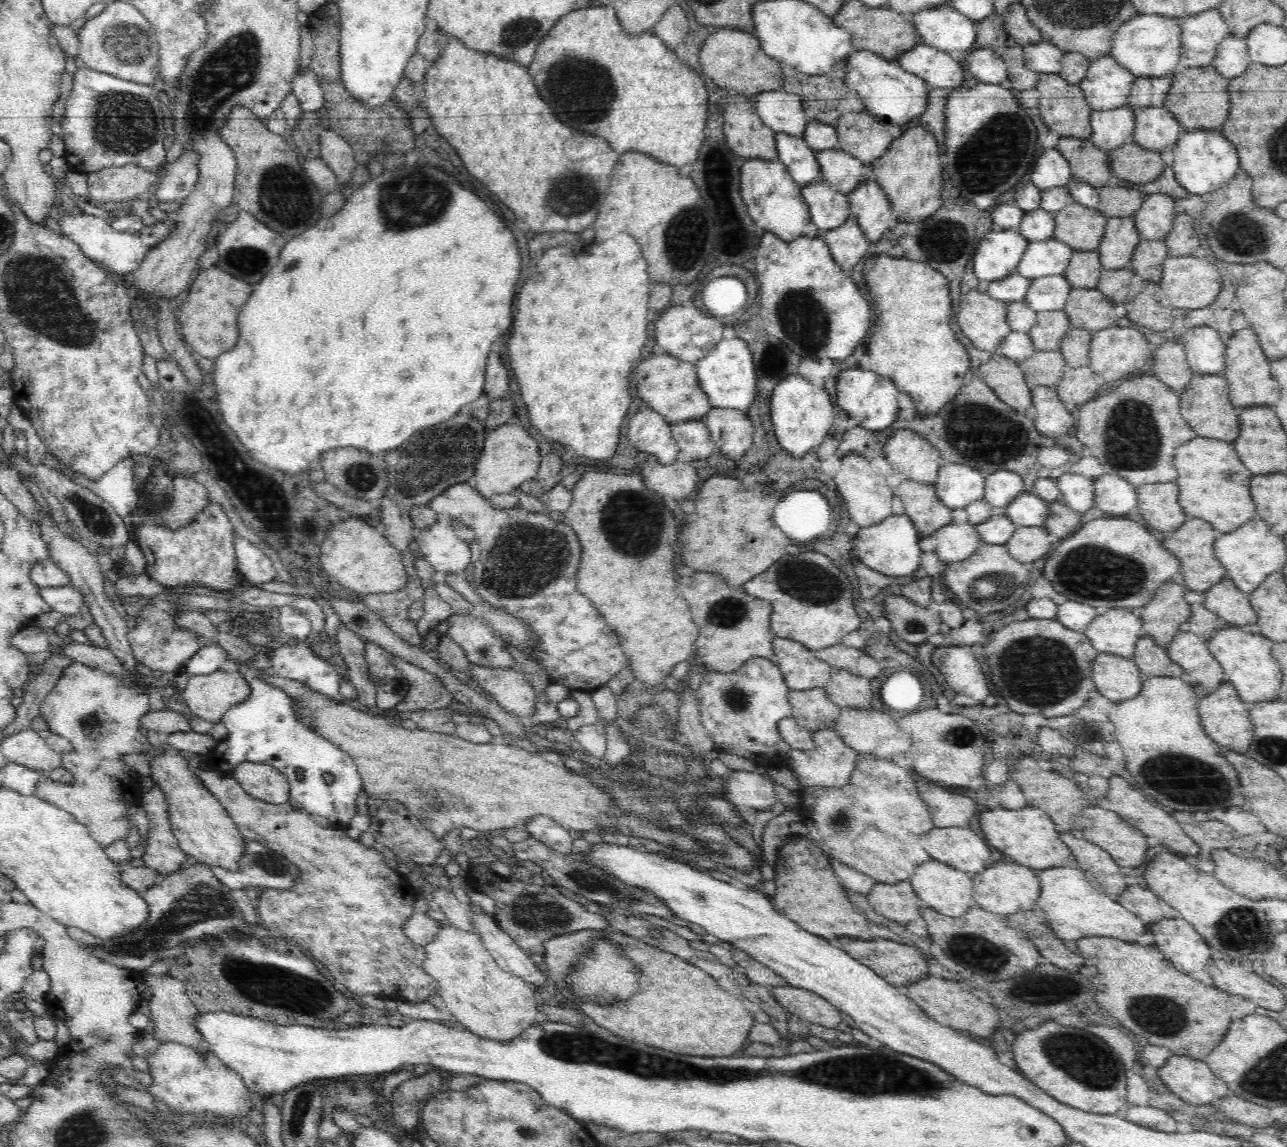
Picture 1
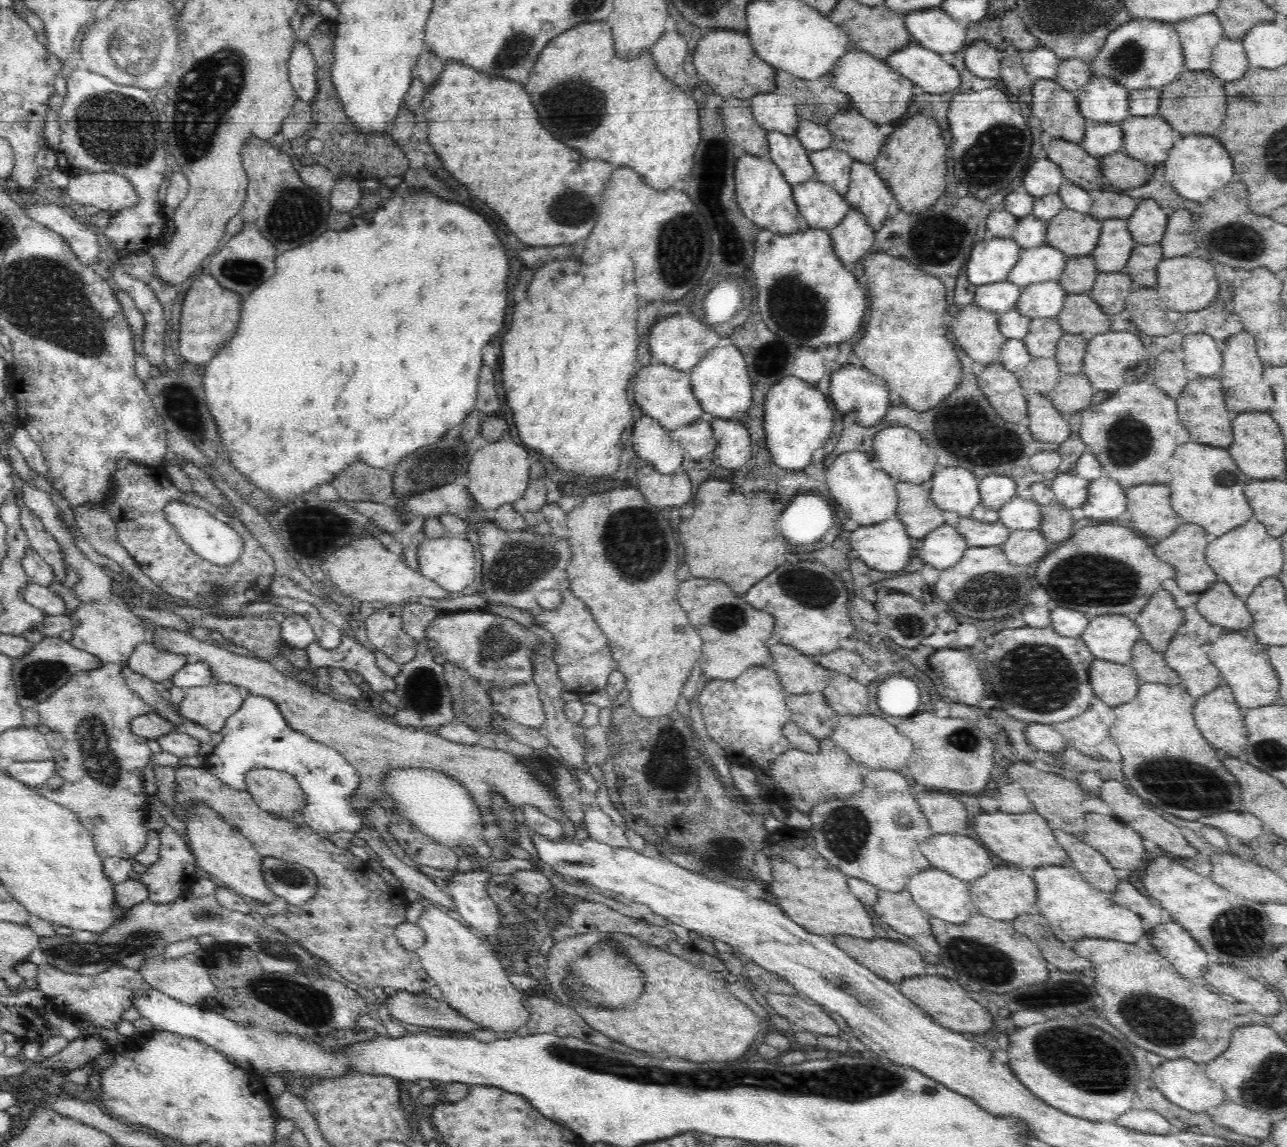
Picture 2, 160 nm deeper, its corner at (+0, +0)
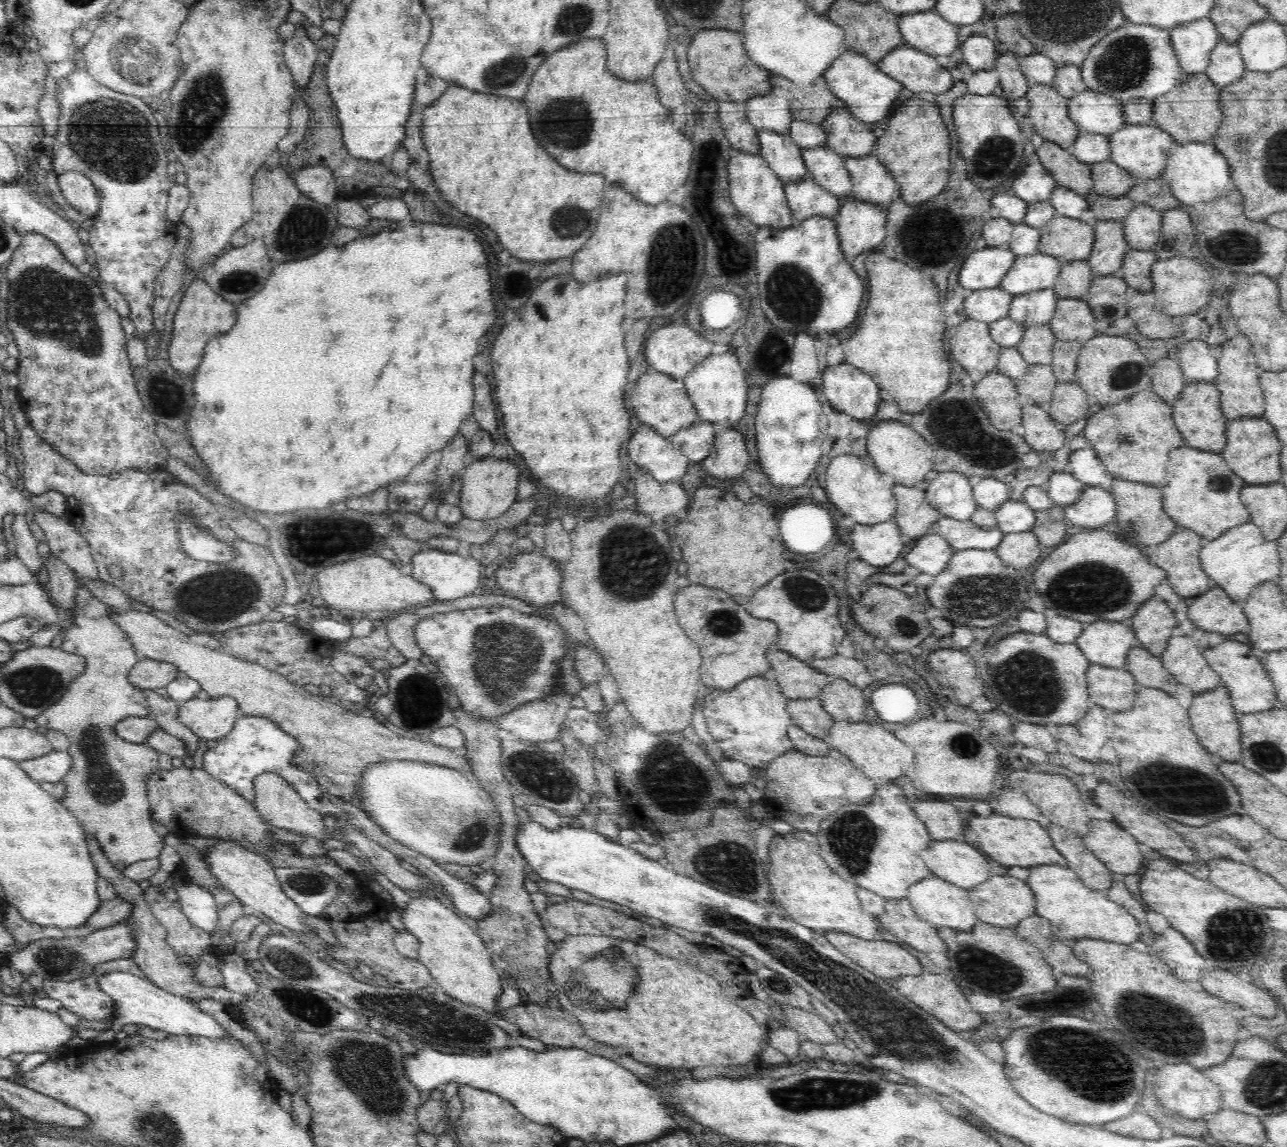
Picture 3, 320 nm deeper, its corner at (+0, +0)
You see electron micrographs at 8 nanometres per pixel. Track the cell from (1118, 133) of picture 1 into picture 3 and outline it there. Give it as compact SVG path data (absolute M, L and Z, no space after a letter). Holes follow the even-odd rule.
M1080 132L1069 149L1080 162L1106 161L1110 157L1109 135Z

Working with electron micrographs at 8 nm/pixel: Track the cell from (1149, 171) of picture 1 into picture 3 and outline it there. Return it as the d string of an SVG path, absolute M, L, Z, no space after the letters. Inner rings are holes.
M1110 160L1091 163L1091 174L1094 192L1106 197L1125 196L1128 190L1135 187L1138 179Z

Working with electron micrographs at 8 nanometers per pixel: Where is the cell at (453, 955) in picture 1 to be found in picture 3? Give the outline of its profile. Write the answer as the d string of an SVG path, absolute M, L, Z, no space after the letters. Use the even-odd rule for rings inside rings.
M438 894L411 898L406 908L399 910L405 930L418 937L418 960L429 970L440 990L460 1002L480 1007L484 1012L494 1012L496 1001L503 992L502 978L474 928L466 924L456 910L446 907Z

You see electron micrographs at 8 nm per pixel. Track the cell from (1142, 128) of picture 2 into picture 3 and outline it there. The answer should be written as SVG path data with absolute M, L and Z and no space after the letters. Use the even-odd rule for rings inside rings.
M1151 123L1125 124L1109 135L1110 157L1108 160L1128 171L1132 177L1150 181L1163 177L1171 146L1176 142L1171 134Z

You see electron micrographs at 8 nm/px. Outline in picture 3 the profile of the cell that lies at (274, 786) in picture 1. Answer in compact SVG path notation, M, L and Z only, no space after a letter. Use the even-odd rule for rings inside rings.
M268 772L260 774L255 779L255 808L266 822L273 828L285 828L302 836L324 838L326 826L322 821L323 816L307 805L307 802L292 789L290 783L284 781L280 775Z

